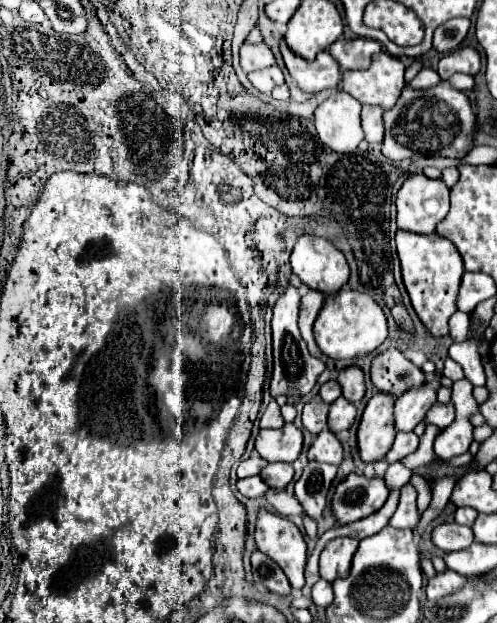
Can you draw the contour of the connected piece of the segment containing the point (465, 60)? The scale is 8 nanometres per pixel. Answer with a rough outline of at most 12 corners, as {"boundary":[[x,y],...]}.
{"boundary":[[457,49],[439,59],[437,73],[449,79],[457,71],[477,75],[479,53]]}

